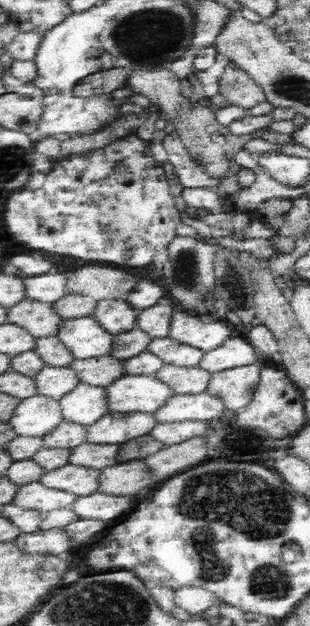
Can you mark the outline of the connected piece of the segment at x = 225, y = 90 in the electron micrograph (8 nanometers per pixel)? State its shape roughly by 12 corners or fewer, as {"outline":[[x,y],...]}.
{"outline":[[231,64],[215,95],[220,103],[244,109],[266,102],[264,90]]}

